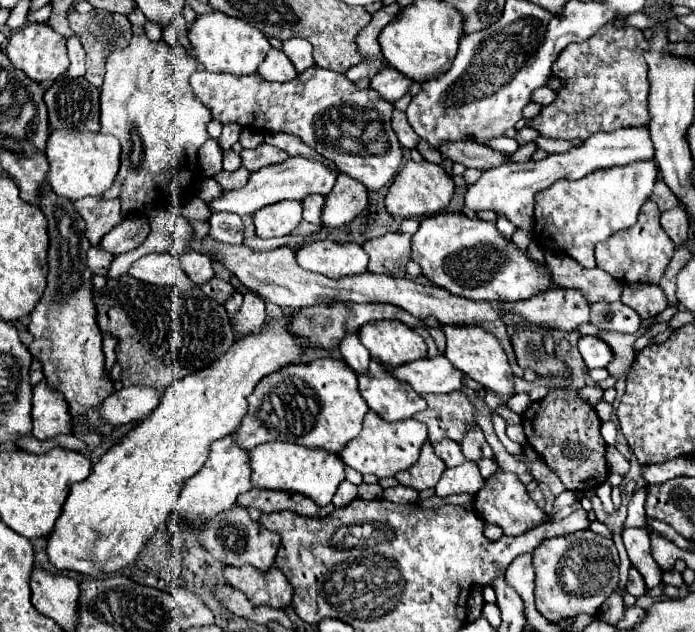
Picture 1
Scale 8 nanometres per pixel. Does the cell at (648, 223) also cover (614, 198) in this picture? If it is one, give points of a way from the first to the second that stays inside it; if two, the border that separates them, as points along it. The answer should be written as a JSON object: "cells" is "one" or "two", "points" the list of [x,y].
{"cells":"two","points":[[596,267],[595,246],[599,242],[607,240],[615,232],[631,228],[637,222],[643,204],[650,199]]}

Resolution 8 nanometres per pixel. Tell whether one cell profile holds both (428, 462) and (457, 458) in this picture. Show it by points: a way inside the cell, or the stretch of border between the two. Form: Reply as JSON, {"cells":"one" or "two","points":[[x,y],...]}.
{"cells":"two","points":[[433,445],[435,454],[439,456],[441,460],[443,460],[444,467],[446,467],[446,469]]}

